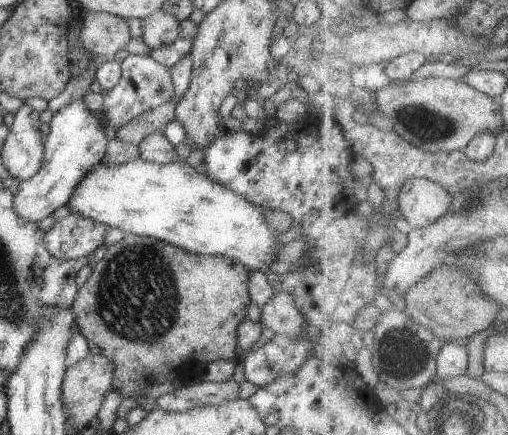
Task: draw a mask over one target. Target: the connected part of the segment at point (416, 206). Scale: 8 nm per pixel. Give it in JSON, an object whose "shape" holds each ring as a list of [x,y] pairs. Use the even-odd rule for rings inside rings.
{"shape":[[[420,178],[406,182],[399,208],[413,228],[426,228],[446,216],[452,204],[454,196],[442,184]]]}

